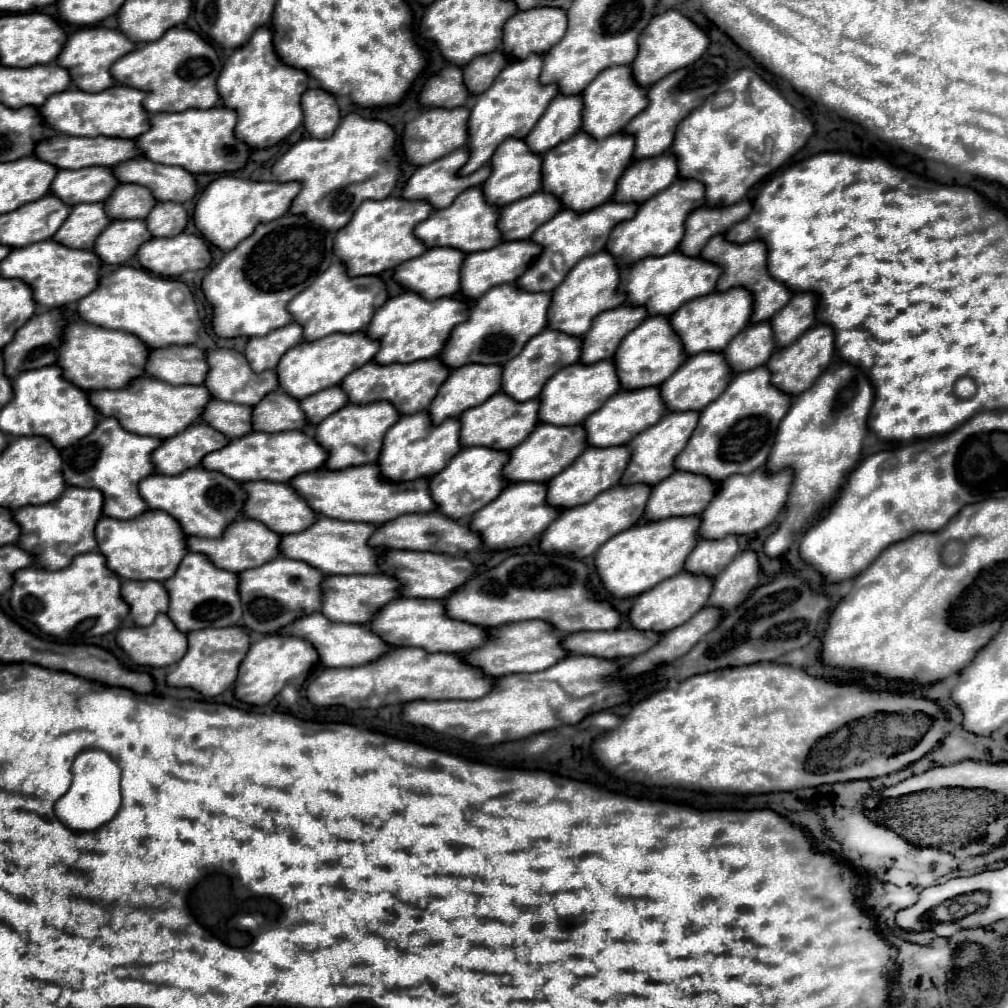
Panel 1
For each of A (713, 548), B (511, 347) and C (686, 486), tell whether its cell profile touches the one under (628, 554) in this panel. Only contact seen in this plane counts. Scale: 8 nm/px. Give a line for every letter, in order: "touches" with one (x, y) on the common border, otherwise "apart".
A: touches (688, 554)
B: apart
C: touches (669, 517)

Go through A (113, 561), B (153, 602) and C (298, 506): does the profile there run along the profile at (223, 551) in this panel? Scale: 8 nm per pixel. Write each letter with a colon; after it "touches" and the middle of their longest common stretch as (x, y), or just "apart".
A: touches (185, 543)
B: apart
C: touches (263, 524)

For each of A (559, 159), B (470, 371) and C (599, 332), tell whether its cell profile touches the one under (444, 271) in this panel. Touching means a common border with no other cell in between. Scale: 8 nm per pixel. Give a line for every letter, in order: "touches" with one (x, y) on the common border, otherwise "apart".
A: apart
B: apart
C: apart

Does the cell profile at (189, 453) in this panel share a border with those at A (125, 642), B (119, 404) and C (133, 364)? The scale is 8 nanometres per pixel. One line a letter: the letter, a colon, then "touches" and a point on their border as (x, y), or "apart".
A: apart
B: touches (180, 430)
C: apart

